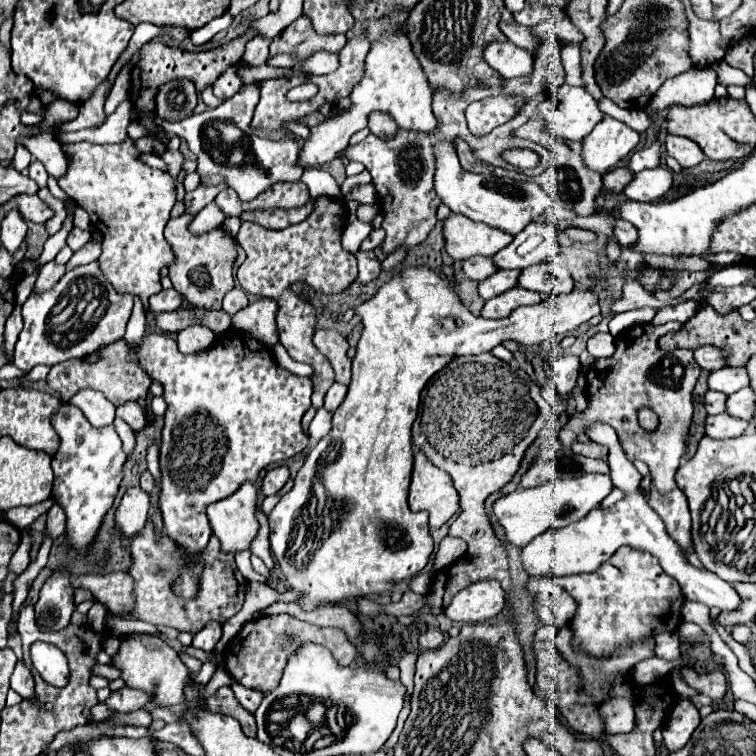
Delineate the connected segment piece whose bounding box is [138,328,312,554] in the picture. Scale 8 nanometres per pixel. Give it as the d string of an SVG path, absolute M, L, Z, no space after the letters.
M236 328L226 330L226 334L208 350L194 354L182 354L170 334L152 332L142 338L138 348L138 364L150 378L162 384L164 400L168 404L160 444L162 480L158 498L164 530L182 550L198 554L206 548L212 534L206 516L206 508L210 504L228 498L244 482L254 482L260 470L268 464L288 460L308 446L310 436L302 430L302 416L312 406L312 380L280 368L268 346Z

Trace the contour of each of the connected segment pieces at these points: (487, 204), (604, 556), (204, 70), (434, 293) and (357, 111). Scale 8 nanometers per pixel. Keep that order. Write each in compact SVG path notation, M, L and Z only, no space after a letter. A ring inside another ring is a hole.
M438 142L436 144L436 176L434 176L434 188L436 194L442 198L444 204L450 206L452 212L464 214L476 222L484 222L492 228L500 228L508 234L518 234L522 228L526 228L532 220L542 216L554 206L554 200L550 200L550 194L544 192L534 182L520 182L512 178L498 178L494 174L472 174L462 170L458 156L454 152L454 146L450 142Z
M600 420L590 424L586 436L596 444L606 444L610 448L608 454L608 466L610 466L610 478L614 480L614 486L624 490L626 496L616 502L612 508L606 510L592 510L582 520L568 524L564 528L552 528L544 532L542 536L536 536L524 550L522 550L522 564L524 570L530 572L530 576L568 576L568 574L582 574L582 572L594 572L600 568L602 562L606 562L620 546L628 544L638 550L646 550L654 554L664 568L666 574L670 574L682 588L682 594L686 600L702 602L710 608L718 610L734 610L740 606L740 596L736 590L718 578L714 572L700 570L692 566L684 554L680 552L680 546L668 536L664 522L650 510L646 498L638 494L640 486L640 472L634 468L634 464L626 458L624 450L618 444L616 432L610 428L610 424L602 424Z
M246 30L244 34L240 34L238 38L218 46L218 48L212 48L212 50L204 50L204 52L184 52L180 50L178 46L168 46L166 42L162 40L152 40L148 44L142 46L142 54L140 54L140 60L138 64L134 66L132 70L132 94L130 94L130 102L134 104L136 112L144 114L140 116L148 128L156 130L156 132L164 132L162 128L154 126L152 124L152 116L154 116L154 96L158 92L158 86L162 86L164 82L170 82L178 80L178 78L188 78L192 80L196 86L197 91L201 92L201 87L207 84L213 84L214 80L232 64L240 62L242 60L242 54L244 54L244 44L248 40L252 40L256 36L256 32L250 32Z
M408 266L404 268L400 274L392 276L368 302L360 304L356 308L356 314L360 316L364 328L362 328L362 334L360 334L360 340L358 340L358 348L356 348L356 356L352 360L352 382L348 386L348 394L344 398L344 402L340 404L340 408L334 412L334 418L332 418L332 430L308 452L306 456L306 462L304 466L298 470L296 478L294 478L294 488L284 494L280 498L280 502L274 506L274 510L268 514L268 520L270 520L270 546L272 546L272 554L276 556L276 562L280 564L280 570L284 574L284 580L288 582L290 588L294 590L300 590L300 592L306 592L306 596L300 600L300 606L304 610L312 610L316 608L318 604L336 604L336 602L342 602L342 600L350 600L350 598L356 598L356 596L362 596L362 594L380 594L380 592L386 592L390 590L396 582L400 580L408 580L408 578L414 578L426 564L428 564L428 558L432 554L432 536L430 536L430 530L428 530L428 514L426 512L412 512L408 508L408 486L410 486L410 474L412 474L412 424L418 416L418 404L420 404L420 392L424 390L424 386L428 384L428 380L440 372L440 368L444 368L448 362L452 362L454 358L458 356L476 356L476 354L484 354L484 352L492 352L494 346L506 342L506 340L514 340L518 344L522 344L524 348L536 348L540 344L544 344L546 340L552 340L554 336L562 334L562 332L570 332L574 328L578 328L580 324L588 322L590 318L598 316L600 314L600 302L598 302L598 292L592 288L592 290L572 290L570 294L566 296L550 296L546 298L544 302L536 304L536 306L522 306L514 312L510 312L510 316L506 318L500 318L500 320L486 320L482 316L474 316L464 304L462 300L458 298L458 294L454 292L454 288L440 278L438 272L434 272L432 268L428 266ZM316 484L322 484L324 486L324 492L326 492L326 498L328 498L328 512L332 512L330 508L338 508L338 504L342 502L340 508L346 508L342 520L338 522L338 526L314 526L314 486Z
M396 26L392 32L382 34L370 48L364 60L364 72L362 80L356 84L356 88L350 92L350 108L338 112L336 116L324 120L322 124L310 128L310 136L304 140L304 146L298 154L298 166L310 168L310 166L322 166L330 160L344 158L342 152L346 152L350 138L368 126L368 116L372 112L386 112L396 122L398 128L418 130L418 132L434 132L436 120L432 114L432 86L428 82L428 76L424 74L420 62L416 60L412 52L410 38L406 36L402 26Z

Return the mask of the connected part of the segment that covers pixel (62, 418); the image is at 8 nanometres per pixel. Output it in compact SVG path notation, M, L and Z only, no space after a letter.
M62 402L62 406L52 414L52 426L60 438L58 452L52 456L52 470L56 474L52 500L64 508L66 540L70 548L78 554L88 554L88 548L92 546L104 516L112 508L124 478L122 468L126 462L126 452L122 450L122 440L112 424L94 428L76 406L66 402Z

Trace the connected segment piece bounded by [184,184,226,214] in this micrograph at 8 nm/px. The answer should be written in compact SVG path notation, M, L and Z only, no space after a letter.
M218 184L218 186L210 186L210 188L206 188L206 186L198 186L196 190L192 190L192 192L188 192L186 194L186 198L184 198L184 202L186 202L186 212L188 214L198 214L206 204L210 204L212 200L214 200L214 196L218 196L218 192L222 192L226 186L224 184Z

